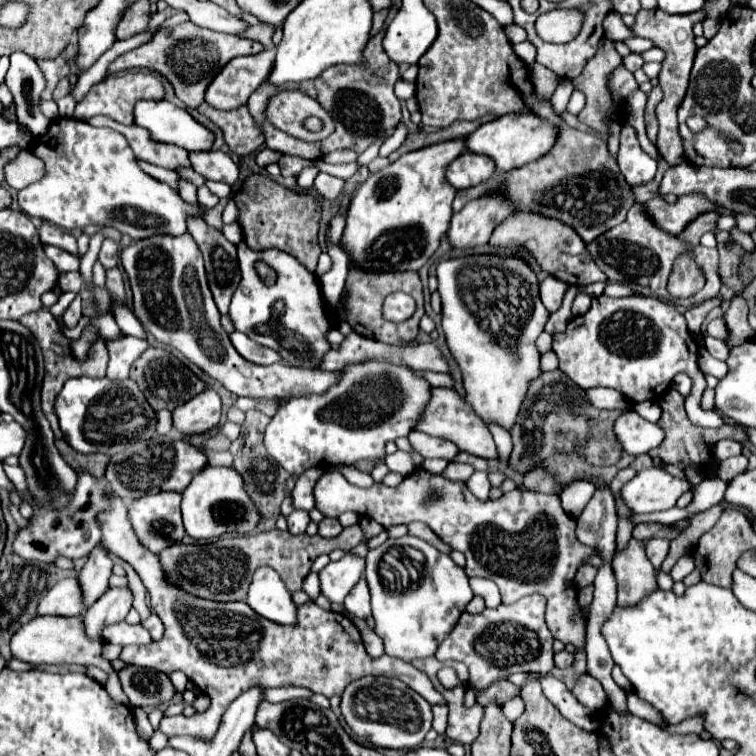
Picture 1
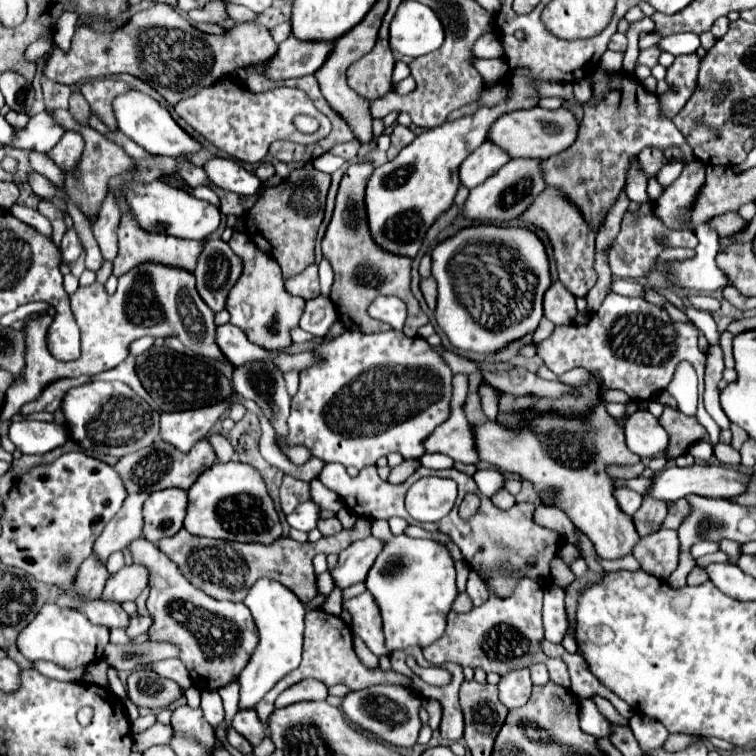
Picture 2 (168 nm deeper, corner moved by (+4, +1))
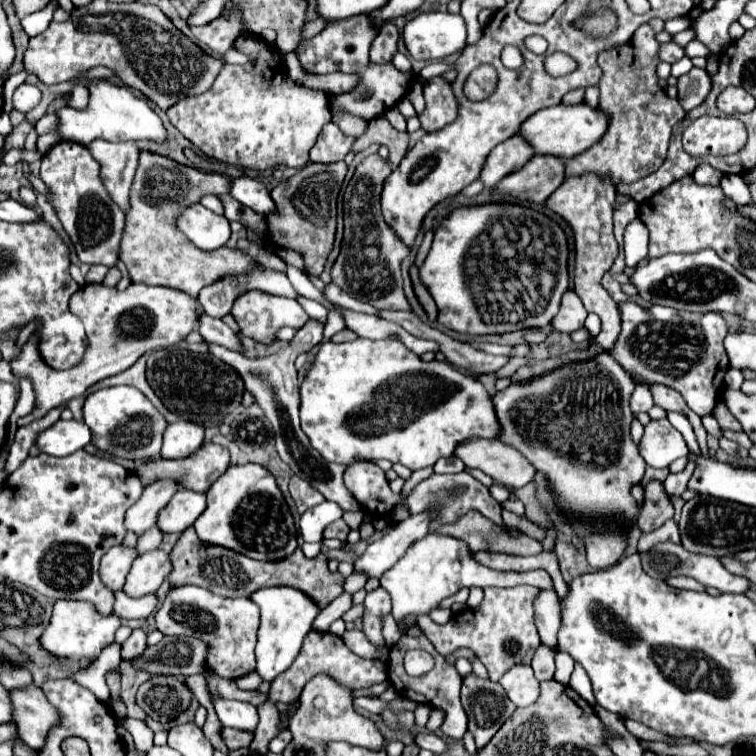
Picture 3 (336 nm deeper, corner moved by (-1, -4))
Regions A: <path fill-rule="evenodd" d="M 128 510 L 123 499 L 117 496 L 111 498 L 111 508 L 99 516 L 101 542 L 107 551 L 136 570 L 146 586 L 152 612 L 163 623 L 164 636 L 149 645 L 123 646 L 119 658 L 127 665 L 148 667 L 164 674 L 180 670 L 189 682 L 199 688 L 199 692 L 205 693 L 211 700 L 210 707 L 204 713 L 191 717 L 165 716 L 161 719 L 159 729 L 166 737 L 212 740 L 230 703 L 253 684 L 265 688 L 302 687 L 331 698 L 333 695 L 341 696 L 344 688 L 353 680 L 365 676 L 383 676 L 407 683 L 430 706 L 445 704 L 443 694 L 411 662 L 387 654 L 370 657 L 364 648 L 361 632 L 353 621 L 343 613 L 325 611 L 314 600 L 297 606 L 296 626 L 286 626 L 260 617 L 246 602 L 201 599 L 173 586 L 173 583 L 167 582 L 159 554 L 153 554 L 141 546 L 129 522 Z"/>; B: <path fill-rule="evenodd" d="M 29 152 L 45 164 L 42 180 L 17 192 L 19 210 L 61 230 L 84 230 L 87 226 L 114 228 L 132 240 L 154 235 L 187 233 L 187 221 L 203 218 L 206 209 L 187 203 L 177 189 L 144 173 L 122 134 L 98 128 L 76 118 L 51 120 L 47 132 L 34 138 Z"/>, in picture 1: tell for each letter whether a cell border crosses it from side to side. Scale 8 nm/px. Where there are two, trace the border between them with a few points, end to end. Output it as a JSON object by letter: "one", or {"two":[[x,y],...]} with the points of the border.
{"A":"one","B":"one"}

